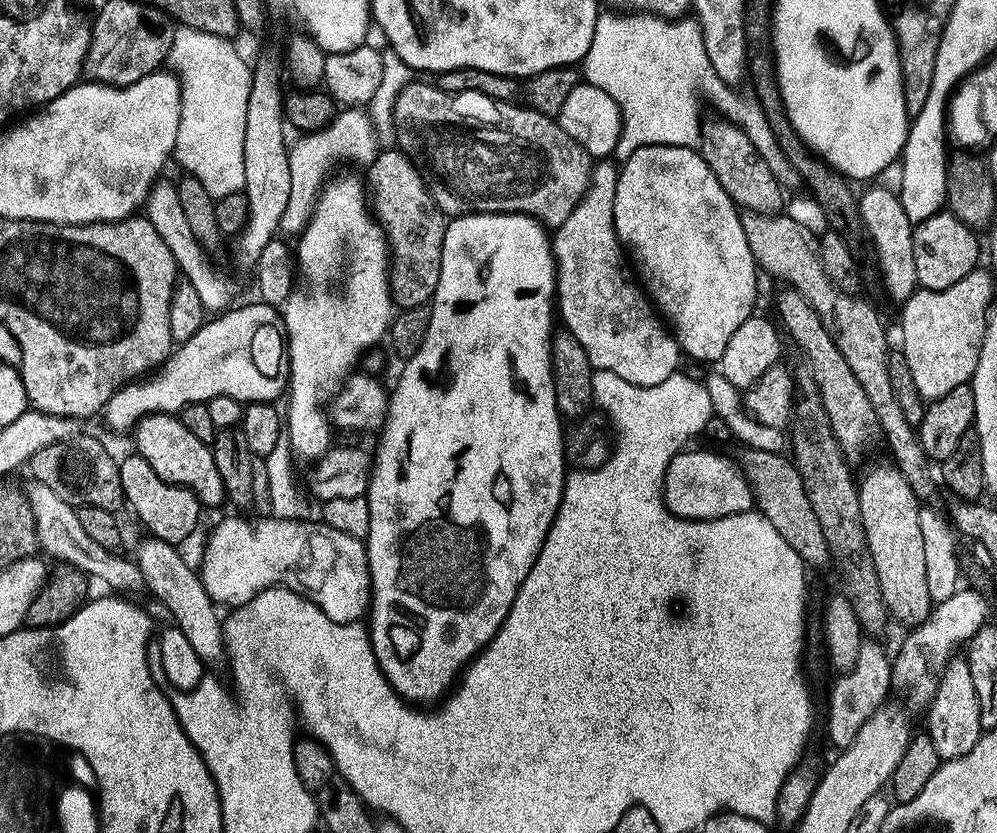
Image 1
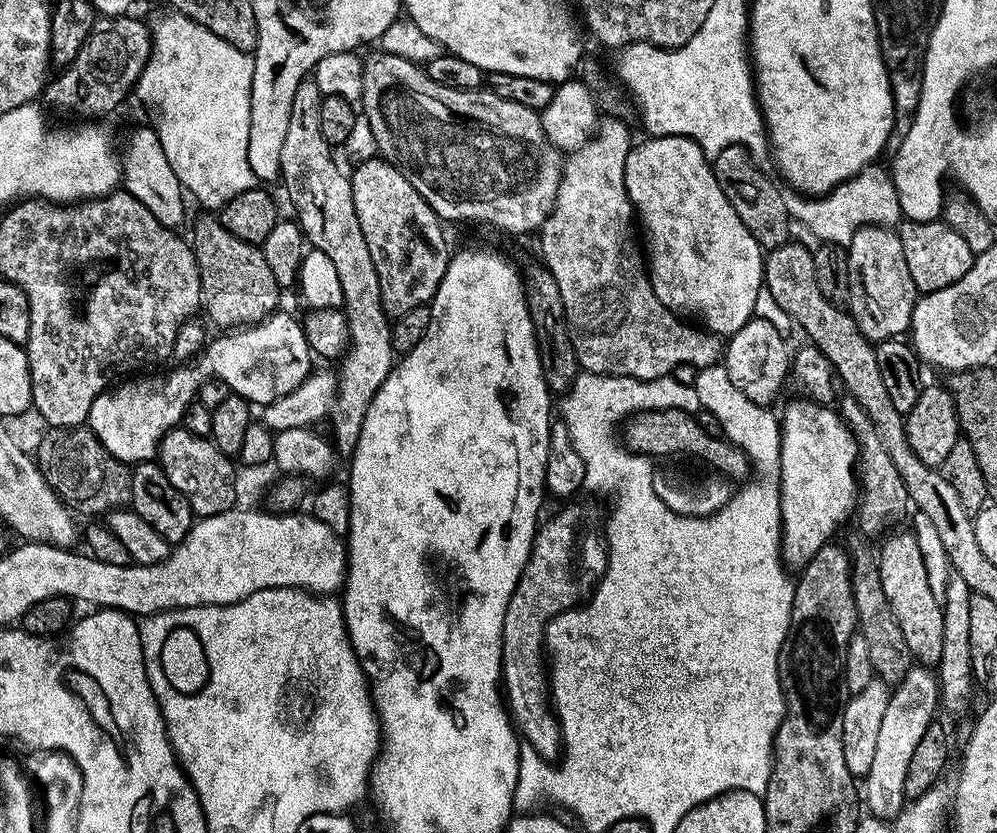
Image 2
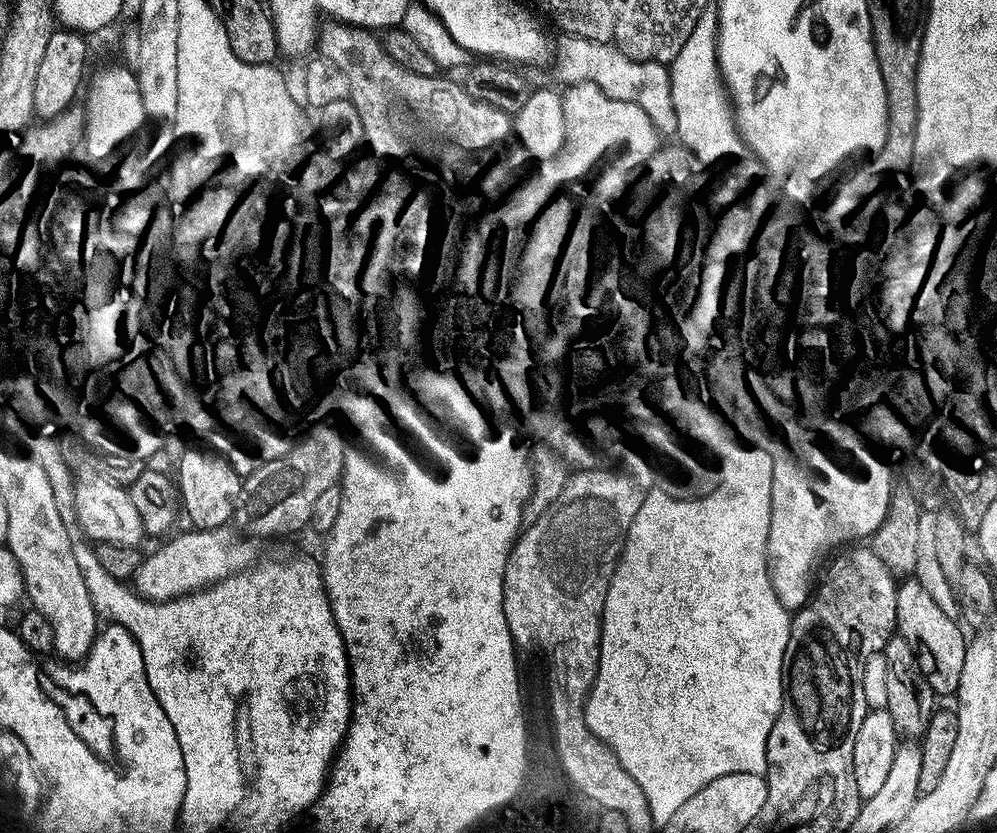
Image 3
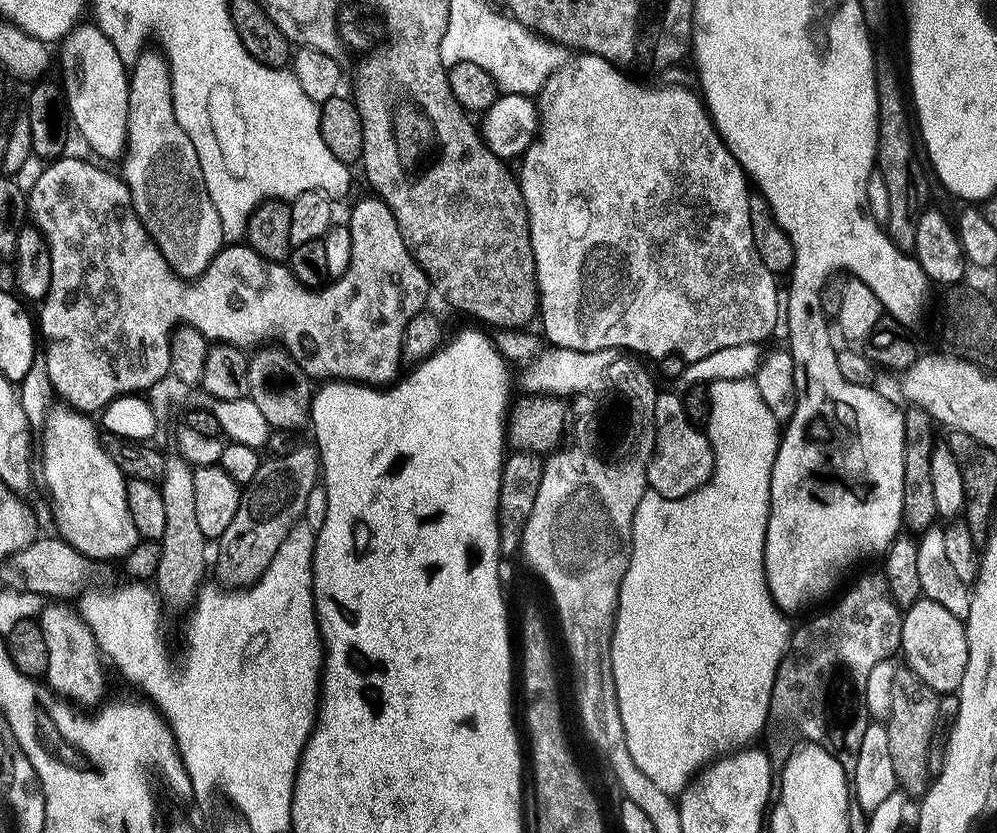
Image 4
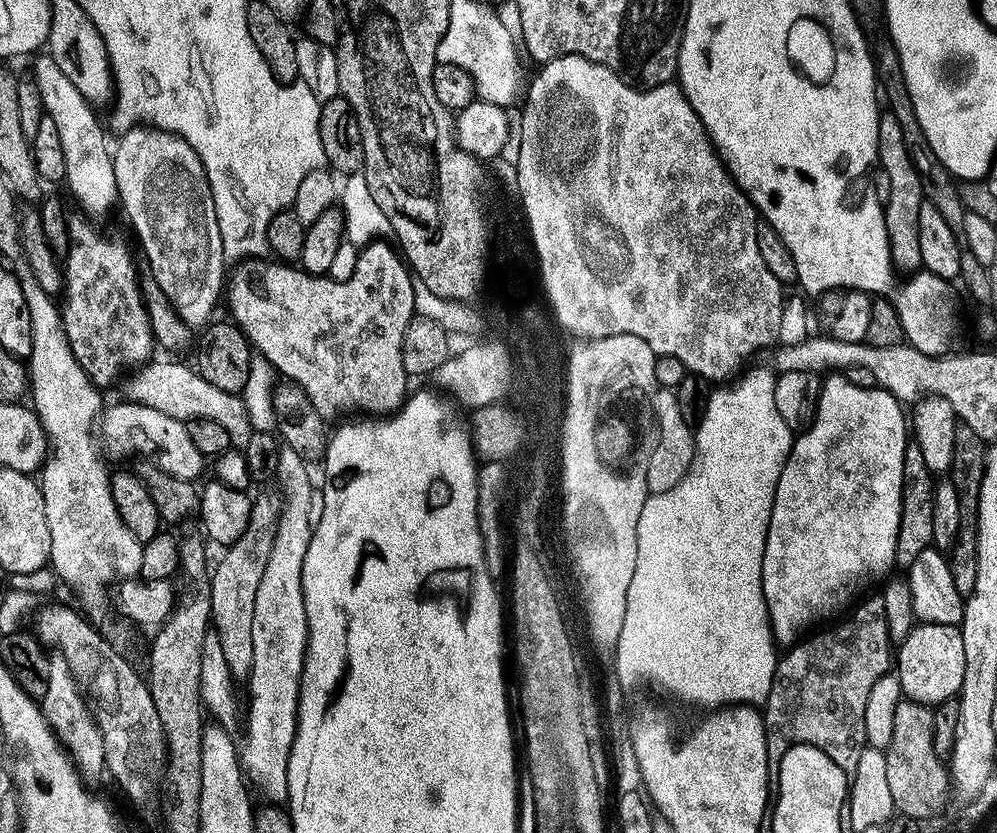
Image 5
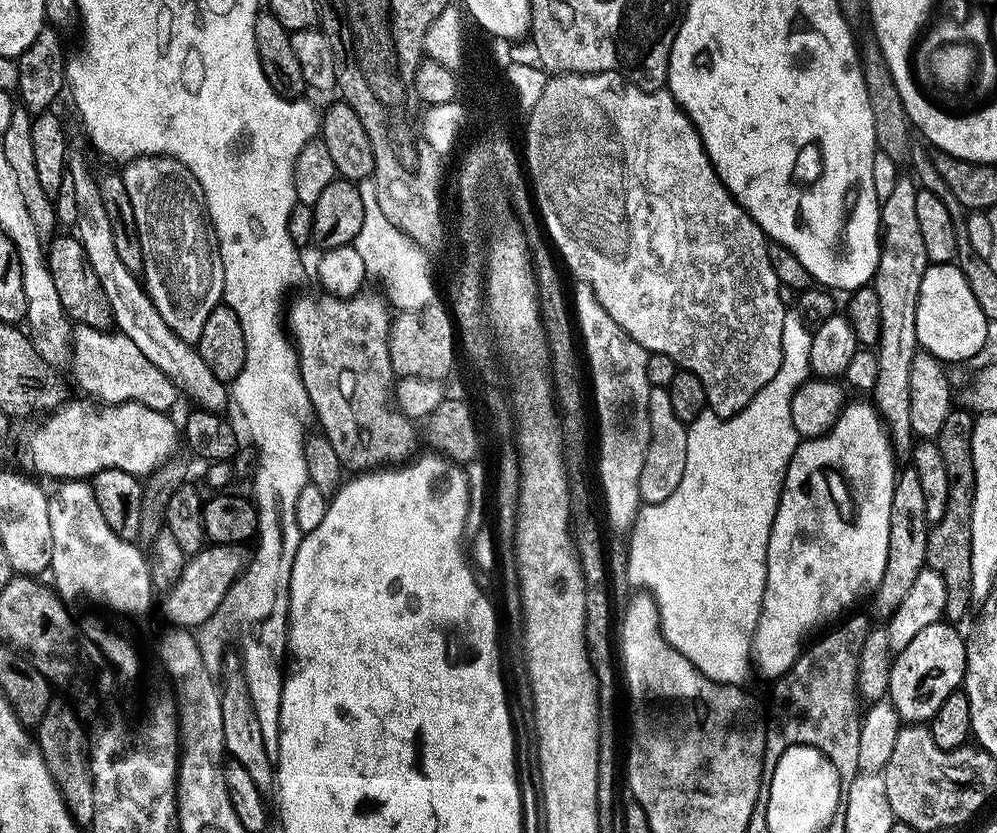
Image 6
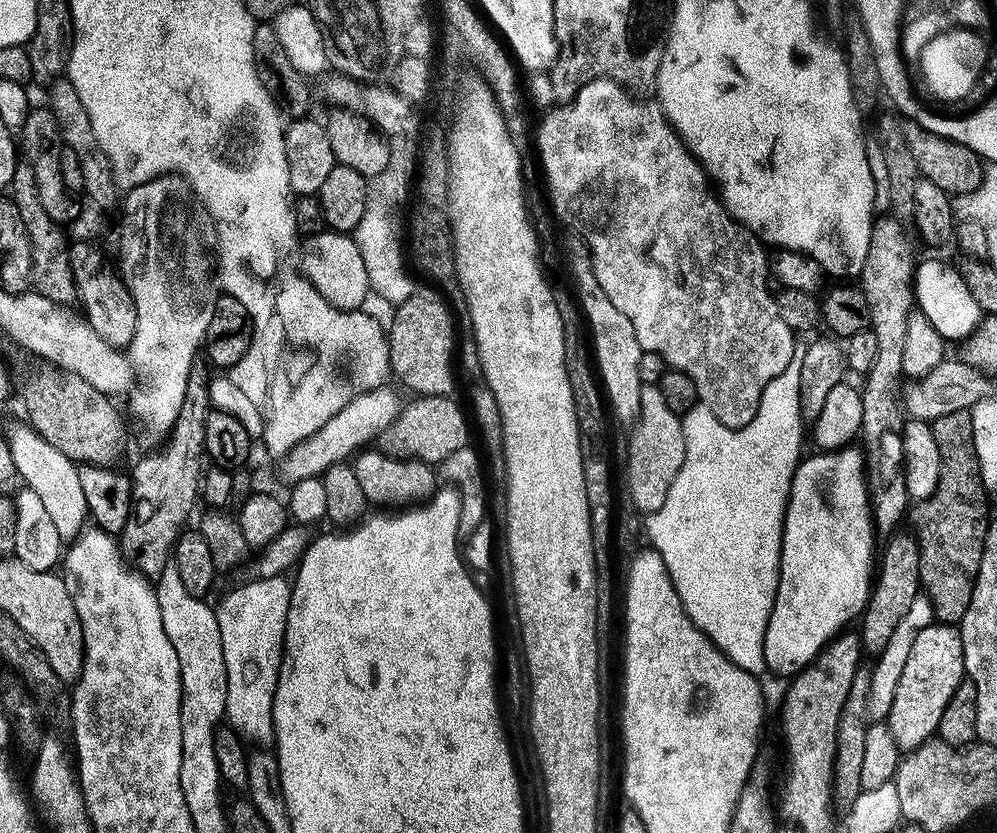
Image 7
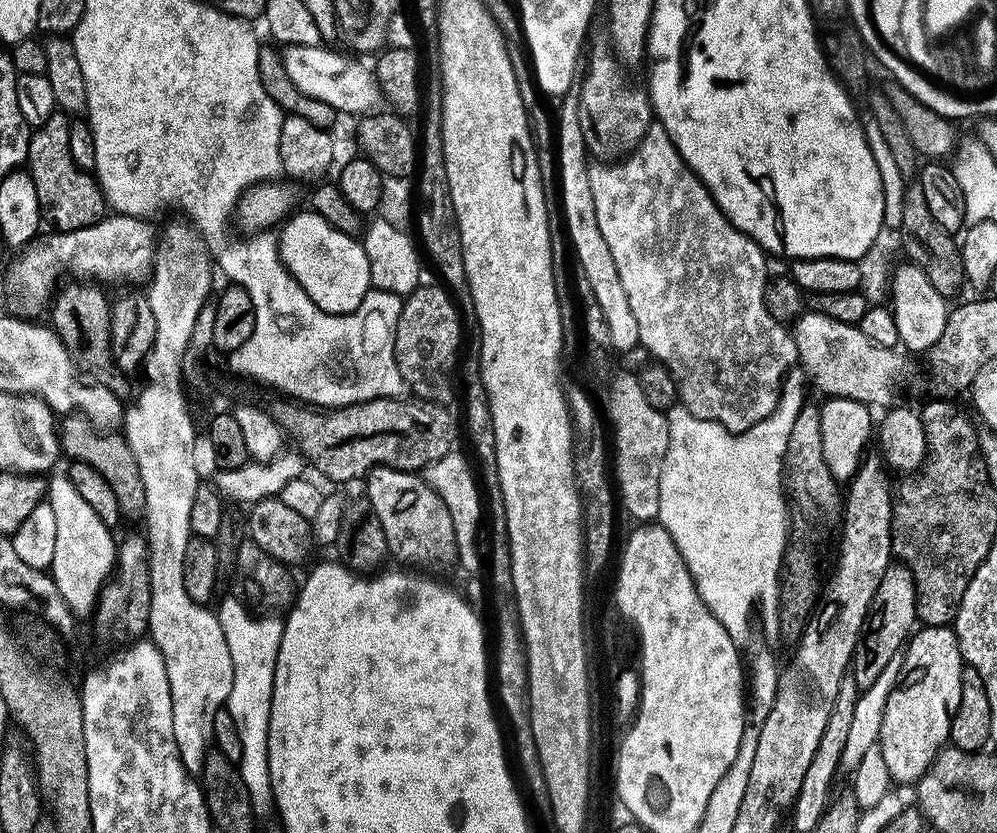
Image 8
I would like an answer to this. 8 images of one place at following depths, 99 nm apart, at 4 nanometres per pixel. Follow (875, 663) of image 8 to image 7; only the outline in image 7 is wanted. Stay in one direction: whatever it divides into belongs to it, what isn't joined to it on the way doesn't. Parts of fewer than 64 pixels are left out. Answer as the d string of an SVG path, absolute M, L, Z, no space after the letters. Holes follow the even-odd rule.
M896 530L887 537L888 540L884 544L884 553L878 556L878 571L874 576L874 583L870 588L868 597L868 606L862 613L862 619L859 621L858 635L865 653L870 654L869 657L875 658L879 656L882 650L886 650L886 642L890 642L894 630L898 626L899 620L906 615L906 609L910 606L910 602L914 602L916 596L921 595L922 589L919 580L919 546L917 539L911 531L900 532Z

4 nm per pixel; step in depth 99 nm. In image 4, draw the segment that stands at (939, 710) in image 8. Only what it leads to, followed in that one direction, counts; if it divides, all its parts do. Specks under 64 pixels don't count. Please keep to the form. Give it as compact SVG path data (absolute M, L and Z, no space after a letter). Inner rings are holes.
M921 598L914 602L903 613L900 647L902 656L908 659L905 660L907 667L912 668L914 674L918 674L918 678L922 678L922 682L926 682L926 686L930 686L934 691L941 694L955 693L962 682L962 674L966 674L968 643L966 642L964 626L965 621L958 619L954 614L950 614L950 610L946 610L946 606L938 606L938 602L927 598Z

